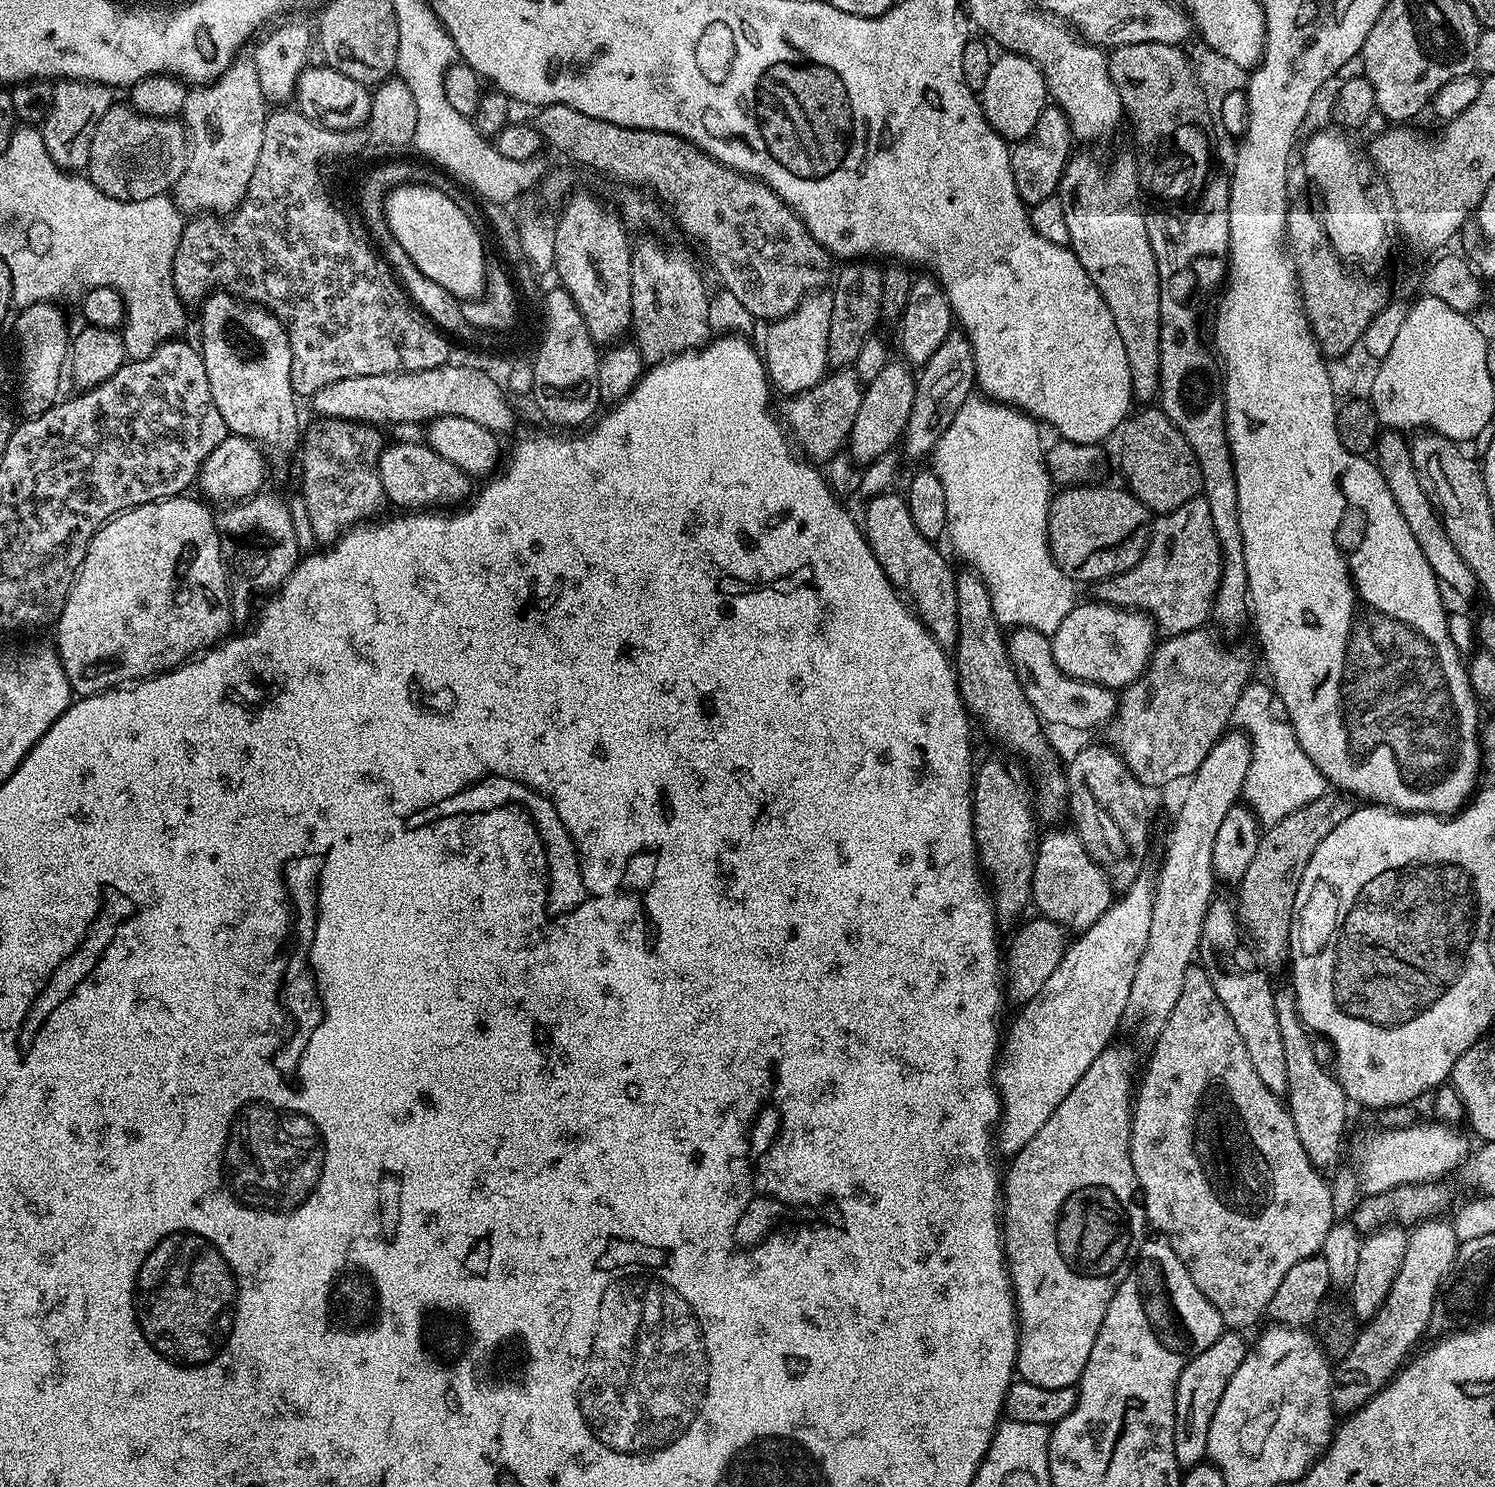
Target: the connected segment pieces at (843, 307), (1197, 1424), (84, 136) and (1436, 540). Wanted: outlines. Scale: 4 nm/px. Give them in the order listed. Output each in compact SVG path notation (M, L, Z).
M848 262L844 269L837 271L834 283L830 288L832 309L830 310L830 334L828 335L828 362L832 366L851 365L861 352L866 338L870 338L877 331L876 323L881 323L880 306L882 304L882 271L875 268L872 262Z
M1225 1330L1214 1346L1206 1346L1202 1354L1198 1354L1185 1366L1178 1378L1174 1410L1174 1454L1181 1469L1205 1463L1214 1410L1218 1410L1218 1402L1222 1402L1222 1394L1226 1386L1230 1386L1230 1378L1234 1378L1238 1366L1242 1366L1250 1347L1249 1341L1244 1341L1244 1336L1245 1333L1240 1330Z
M61 79L55 85L52 103L46 108L42 121L42 133L46 150L59 168L71 173L87 169L94 130L97 129L99 120L114 104L112 92L109 85L95 84L92 80Z
M1388 430L1379 437L1374 447L1374 463L1380 469L1390 494L1394 494L1394 502L1398 502L1398 510L1402 510L1402 518L1406 518L1406 526L1410 526L1410 534L1414 534L1414 542L1422 546L1422 554L1426 554L1426 562L1430 562L1430 570L1434 570L1437 580L1447 587L1449 584L1460 596L1477 595L1478 585L1474 574L1462 558L1462 554L1454 550L1454 542L1450 542L1450 538L1446 536L1440 516L1434 510L1430 498L1426 498L1420 480L1416 476L1409 441L1403 440L1400 436L1403 435L1399 431Z

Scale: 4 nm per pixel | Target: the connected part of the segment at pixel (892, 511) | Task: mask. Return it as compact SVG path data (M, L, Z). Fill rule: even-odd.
M885 494L867 501L862 516L862 531L872 553L878 558L888 581L910 601L920 621L932 631L939 644L952 646L958 634L957 573L952 572L948 560L936 549L933 541L922 538L922 533L910 518L908 501L903 495Z

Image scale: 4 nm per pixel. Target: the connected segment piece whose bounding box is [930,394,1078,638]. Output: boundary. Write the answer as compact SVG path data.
M973 394L966 398L966 402L962 402L962 410L958 410L958 414L954 414L954 422L950 422L950 426L946 426L946 430L938 438L935 448L930 453L930 460L932 459L930 464L938 474L938 478L942 478L942 487L946 492L964 492L964 500L954 500L954 502L964 502L966 506L960 506L958 510L964 510L964 514L968 514L970 520L974 518L974 522L970 522L970 530L974 530L972 534L976 536L974 538L976 540L976 560L978 560L978 556L982 558L982 562L980 562L982 575L980 577L988 587L996 621L1008 630L1033 628L1043 636L1051 638L1058 630L1058 626L1062 626L1062 618L1066 618L1066 614L1070 614L1070 610L1076 607L1078 597L1076 597L1077 585L1058 566L1048 545L1048 508L1052 505L1054 483L1047 470L1046 444L1040 441L1040 428L1041 425L1037 421L1033 420L1028 413L1021 412L1019 408L1013 408L1011 404L1002 404L1000 401L993 400L983 394Z

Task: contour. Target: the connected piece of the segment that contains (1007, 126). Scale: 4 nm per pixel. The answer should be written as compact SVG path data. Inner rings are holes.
M1004 52L993 59L986 86L982 86L978 95L986 122L1009 142L1024 140L1026 134L1034 130L1034 122L1038 122L1042 110L1050 104L1042 70L1030 58L1020 56L1017 52Z

